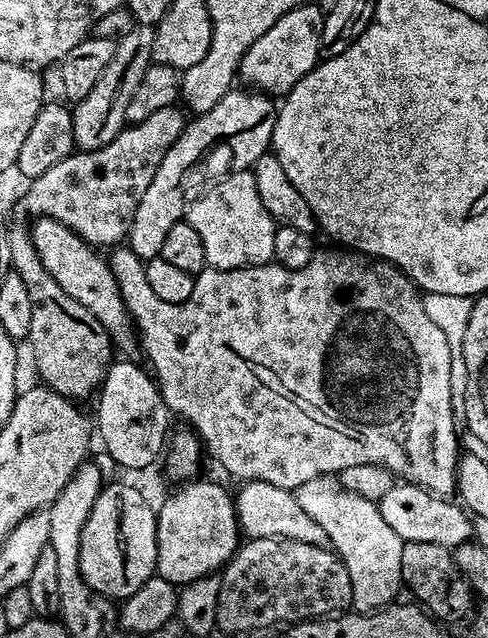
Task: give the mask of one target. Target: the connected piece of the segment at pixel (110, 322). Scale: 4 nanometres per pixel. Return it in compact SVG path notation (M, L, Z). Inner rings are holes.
M39 217L32 222L29 238L33 240L35 251L47 267L47 273L75 303L83 303L99 323L109 332L109 340L113 342L122 354L133 355L129 353L138 352L139 334L133 324L133 318L129 316L127 307L121 298L119 283L115 283L115 275L109 267L108 260L104 256L100 257L98 250L89 245L77 234L74 229L59 223L50 217Z

